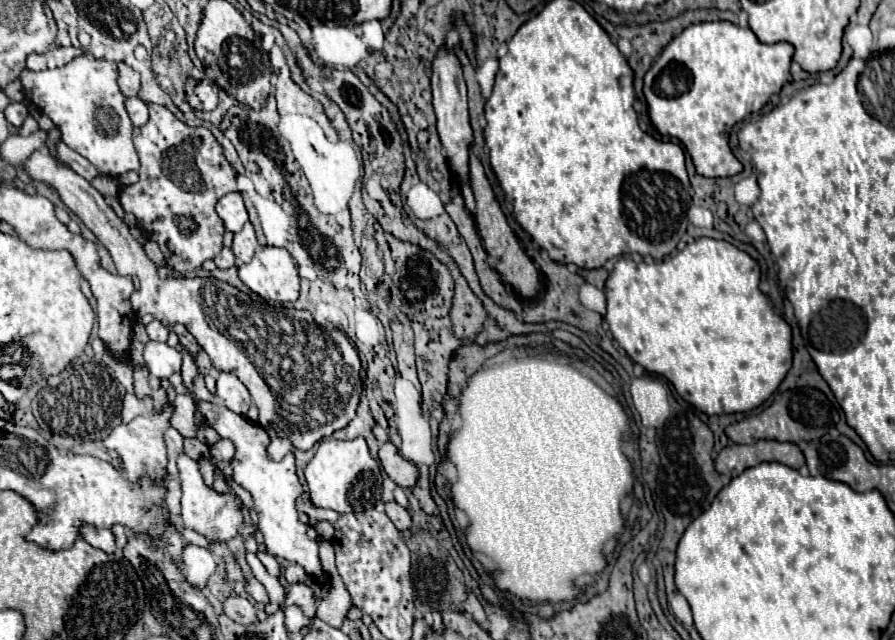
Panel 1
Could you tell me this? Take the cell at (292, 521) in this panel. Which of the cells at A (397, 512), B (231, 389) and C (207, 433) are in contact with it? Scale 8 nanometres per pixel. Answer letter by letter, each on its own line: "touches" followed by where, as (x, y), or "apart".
A: apart
B: touches (234, 411)
C: touches (214, 429)

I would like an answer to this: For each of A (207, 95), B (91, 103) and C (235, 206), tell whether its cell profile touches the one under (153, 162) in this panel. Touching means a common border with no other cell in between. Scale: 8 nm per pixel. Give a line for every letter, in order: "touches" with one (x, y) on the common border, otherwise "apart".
A: apart
B: touches (135, 149)
C: touches (218, 213)

